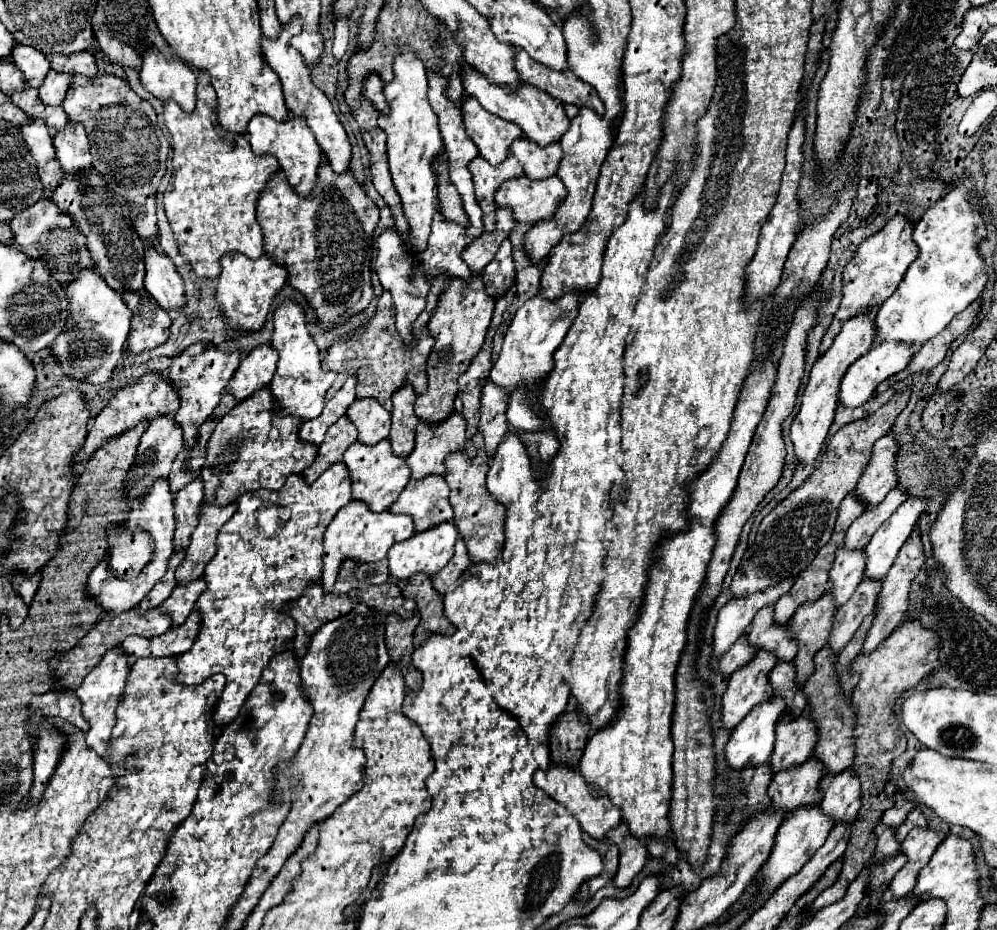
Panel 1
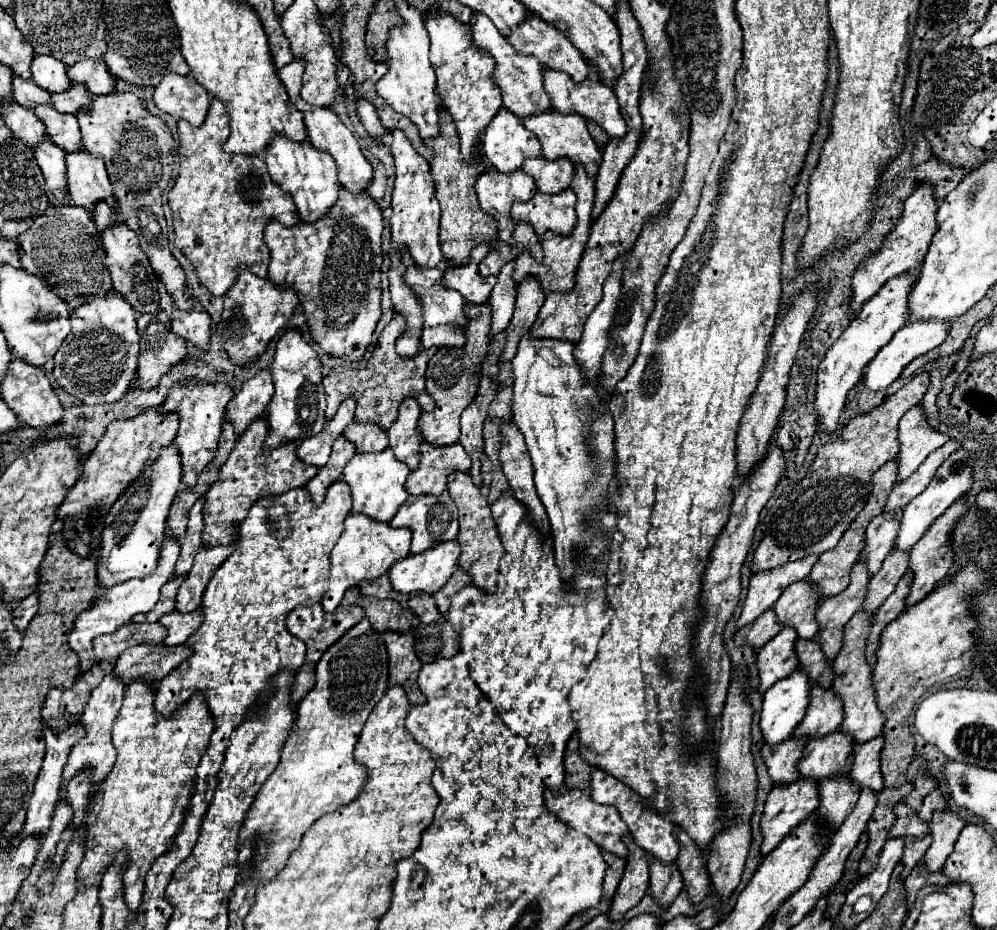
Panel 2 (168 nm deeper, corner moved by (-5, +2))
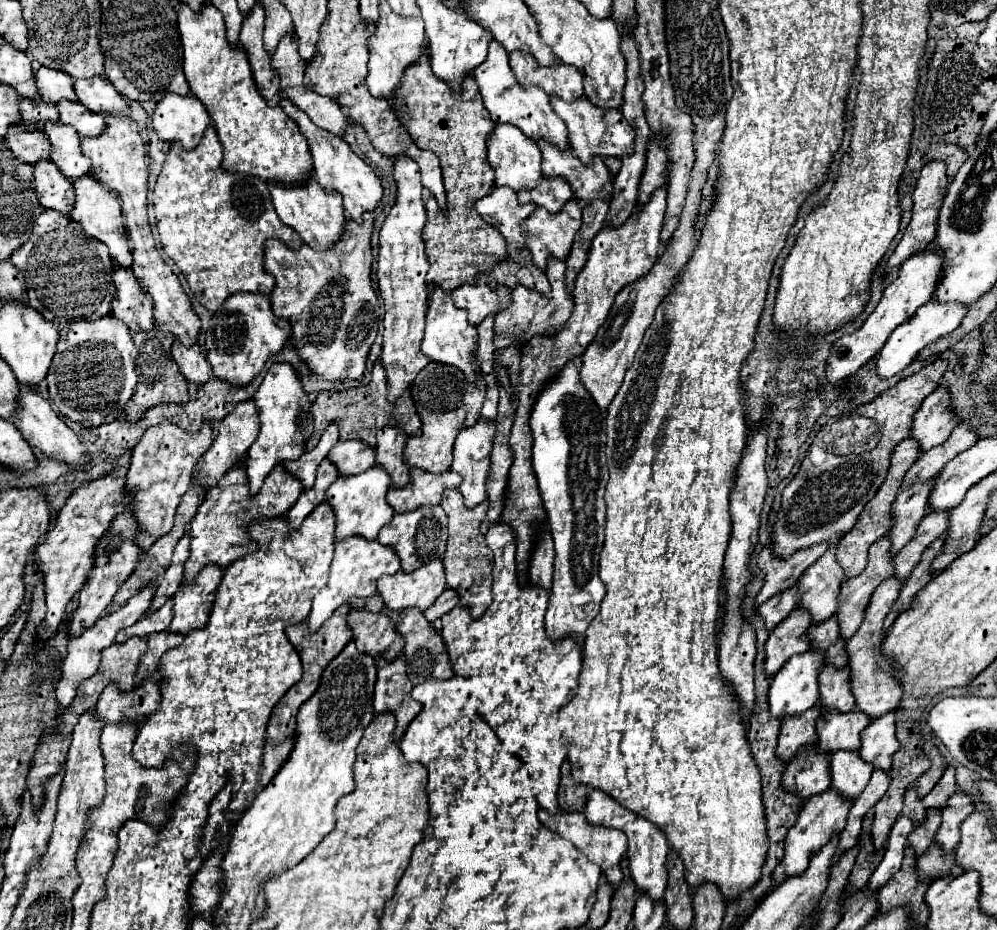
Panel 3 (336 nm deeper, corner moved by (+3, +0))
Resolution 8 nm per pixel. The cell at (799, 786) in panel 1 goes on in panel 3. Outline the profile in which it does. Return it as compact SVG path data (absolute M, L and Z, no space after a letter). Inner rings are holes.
M852 709L848 713L826 711L816 723L818 727L816 747L820 751L838 751L838 749L854 751L860 747L860 733L870 723L872 719L858 709Z

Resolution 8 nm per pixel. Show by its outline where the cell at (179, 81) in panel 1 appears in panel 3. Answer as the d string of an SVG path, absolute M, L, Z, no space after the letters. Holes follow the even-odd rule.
M166 93L154 109L152 125L162 141L180 143L188 151L200 143L210 119L196 97Z

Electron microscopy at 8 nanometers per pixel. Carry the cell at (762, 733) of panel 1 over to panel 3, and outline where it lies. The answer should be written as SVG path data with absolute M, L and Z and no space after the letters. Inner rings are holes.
M818 649L814 651L806 651L802 655L794 655L788 659L788 663L772 677L772 685L770 685L770 713L776 719L784 719L790 715L800 715L806 709L814 707L818 703L820 691L818 691L818 675L820 675L820 667L824 667L824 659L826 655Z

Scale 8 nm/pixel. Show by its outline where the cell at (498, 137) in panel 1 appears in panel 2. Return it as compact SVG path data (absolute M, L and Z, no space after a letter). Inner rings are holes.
M502 107L484 131L484 155L502 173L522 167L524 157L540 155L538 137L520 119Z

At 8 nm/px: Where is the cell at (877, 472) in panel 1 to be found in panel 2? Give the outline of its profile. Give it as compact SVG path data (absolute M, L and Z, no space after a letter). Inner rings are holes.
M916 405L916 407L912 407L910 411L906 411L906 415L900 419L900 425L898 425L900 451L898 451L898 455L896 455L896 463L898 463L898 479L896 479L896 483L906 481L906 479L920 467L920 463L922 463L932 451L936 451L938 447L942 447L946 441L948 441L946 435L934 431L934 429L926 423L924 413L922 413L922 407Z

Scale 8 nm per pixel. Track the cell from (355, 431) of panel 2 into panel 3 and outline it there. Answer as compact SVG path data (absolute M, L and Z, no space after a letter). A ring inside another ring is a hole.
M338 441L328 455L340 475L358 475L374 467L374 457L376 451L360 441Z

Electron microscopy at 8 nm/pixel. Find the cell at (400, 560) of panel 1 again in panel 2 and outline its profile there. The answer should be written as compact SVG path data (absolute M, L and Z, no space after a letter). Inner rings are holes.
M456 539L444 541L428 553L406 555L388 571L392 587L400 593L436 593L454 573L458 557L460 545Z

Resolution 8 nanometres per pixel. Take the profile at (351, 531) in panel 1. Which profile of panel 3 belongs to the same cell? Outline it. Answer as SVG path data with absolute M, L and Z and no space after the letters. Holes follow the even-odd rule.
M348 537L344 541L336 543L334 559L332 559L332 571L328 583L314 595L312 611L308 617L308 629L310 633L318 631L322 623L350 597L374 597L376 595L376 581L382 575L394 575L400 571L400 559L392 551L392 547L378 545L376 541L366 541L364 537Z

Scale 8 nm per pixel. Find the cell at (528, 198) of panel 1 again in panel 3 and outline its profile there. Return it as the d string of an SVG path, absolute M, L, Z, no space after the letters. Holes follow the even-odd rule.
M568 201L558 215L550 215L542 207L530 215L522 227L528 231L528 249L534 257L534 265L546 271L546 259L566 259L570 255L570 243L582 225L582 205Z

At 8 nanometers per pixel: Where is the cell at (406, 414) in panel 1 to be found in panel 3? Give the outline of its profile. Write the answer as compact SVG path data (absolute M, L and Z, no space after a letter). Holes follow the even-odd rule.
M384 427L382 431L378 431L376 465L390 473L392 487L406 487L410 479L410 469L402 461L406 439L408 437L398 427Z

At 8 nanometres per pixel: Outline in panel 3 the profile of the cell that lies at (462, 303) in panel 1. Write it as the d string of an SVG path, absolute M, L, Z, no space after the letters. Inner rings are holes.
M430 363L418 373L418 379L412 385L412 399L422 421L422 435L410 437L404 449L404 463L408 467L418 467L430 473L448 471L452 465L452 447L458 435L458 429L468 427L480 419L480 409L484 403L484 381L470 383L460 371L450 365Z

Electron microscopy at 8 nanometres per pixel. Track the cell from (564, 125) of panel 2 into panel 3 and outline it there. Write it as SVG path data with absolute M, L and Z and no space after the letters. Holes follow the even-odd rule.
M540 141L542 151L542 177L562 177L574 191L574 197L584 203L594 199L608 199L612 193L612 175L602 159L594 159L590 167L582 165L572 151L560 151L558 147Z

